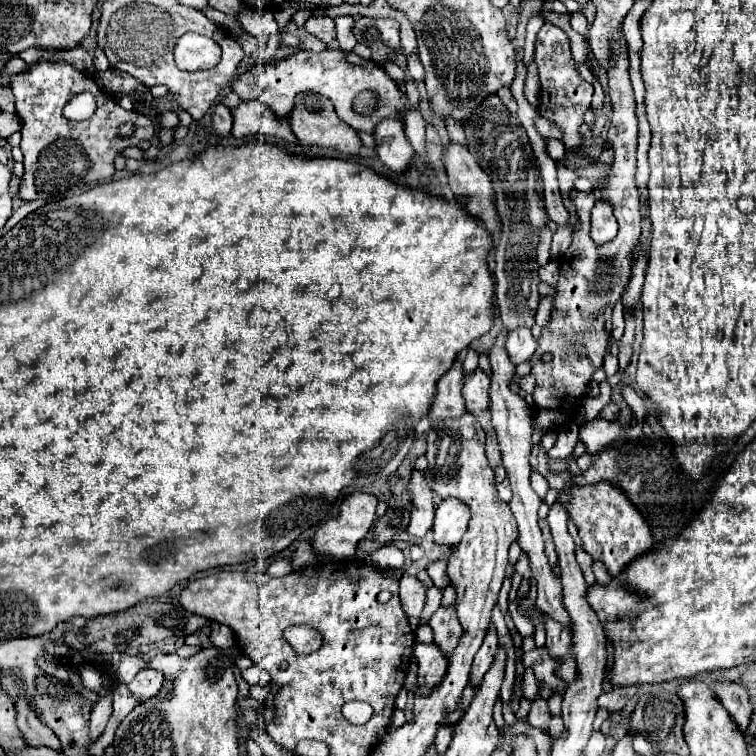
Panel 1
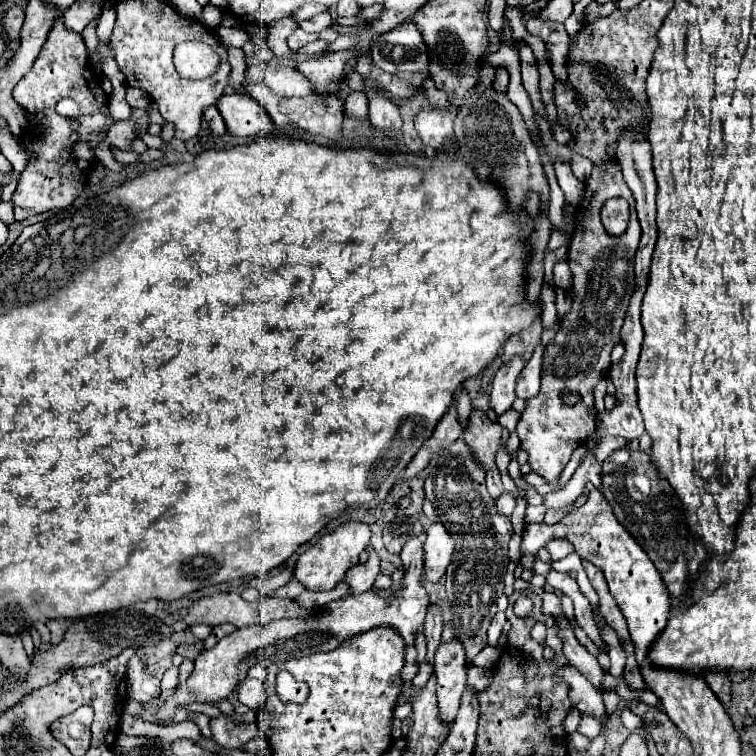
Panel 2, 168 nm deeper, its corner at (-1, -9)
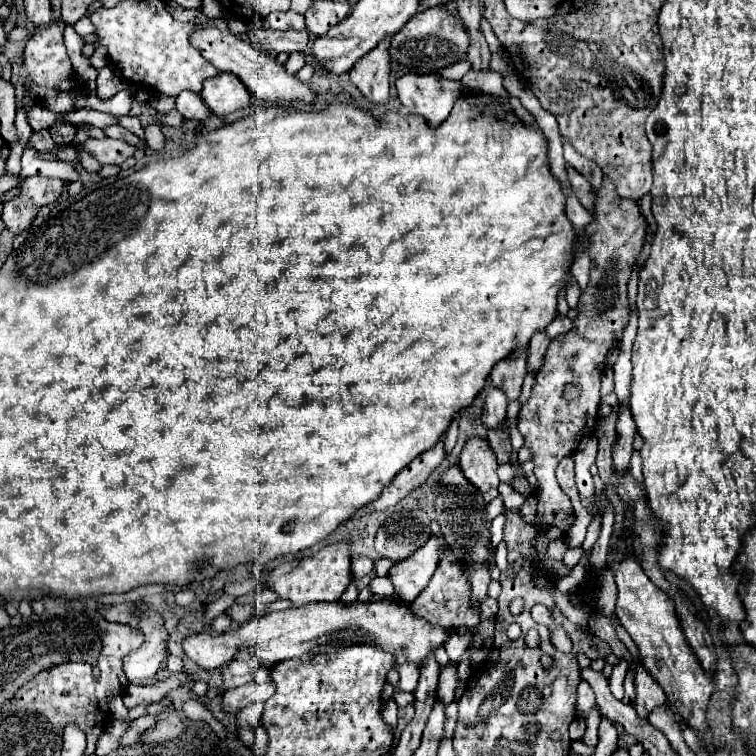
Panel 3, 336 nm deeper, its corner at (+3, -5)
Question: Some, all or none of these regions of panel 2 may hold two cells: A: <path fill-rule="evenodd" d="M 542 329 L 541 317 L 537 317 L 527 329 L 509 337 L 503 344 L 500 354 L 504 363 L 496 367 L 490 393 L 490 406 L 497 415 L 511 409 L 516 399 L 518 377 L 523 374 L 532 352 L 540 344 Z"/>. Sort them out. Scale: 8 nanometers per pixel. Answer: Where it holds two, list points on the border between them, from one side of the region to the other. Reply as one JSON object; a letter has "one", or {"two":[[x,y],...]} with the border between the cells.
{"A":{"two":[[527,360],[521,355],[513,355],[504,363]]}}

